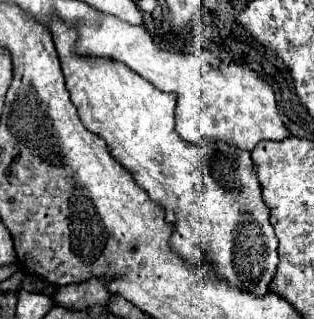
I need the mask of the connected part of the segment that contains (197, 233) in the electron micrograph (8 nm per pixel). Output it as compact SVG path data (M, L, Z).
M53 20L53 40L65 74L67 90L71 92L73 104L77 104L83 124L97 136L101 136L111 148L111 156L127 168L135 182L145 188L151 200L159 202L167 210L167 218L173 220L175 230L171 236L173 250L179 252L185 260L199 262L199 250L205 254L203 260L213 264L213 272L221 278L227 278L233 286L267 292L269 282L275 276L277 268L277 238L269 222L269 208L261 198L261 184L251 160L251 152L237 150L231 144L211 144L205 150L193 142L183 140L175 132L175 102L177 96L157 90L149 80L133 74L125 64L107 60L107 58L77 58L73 56L73 42L77 40L75 28Z

